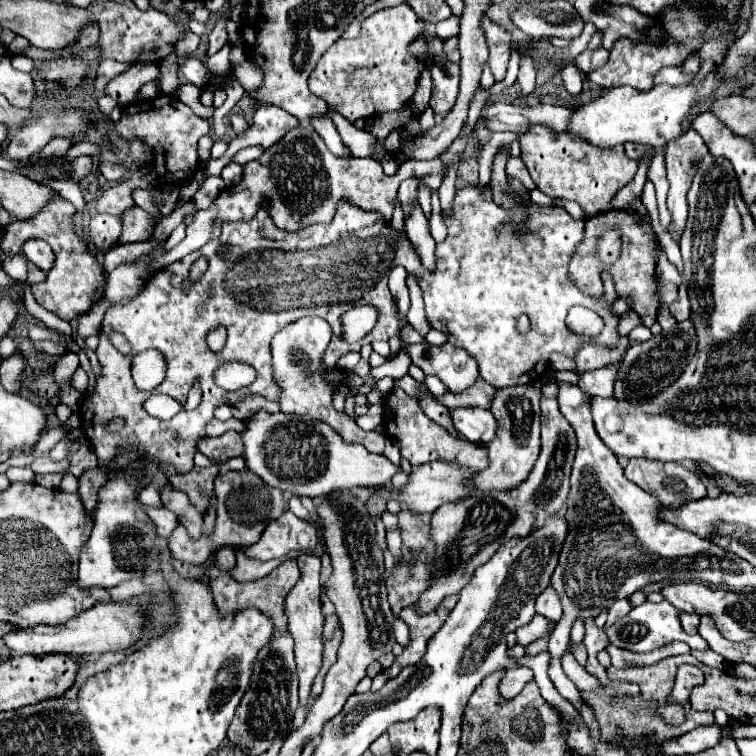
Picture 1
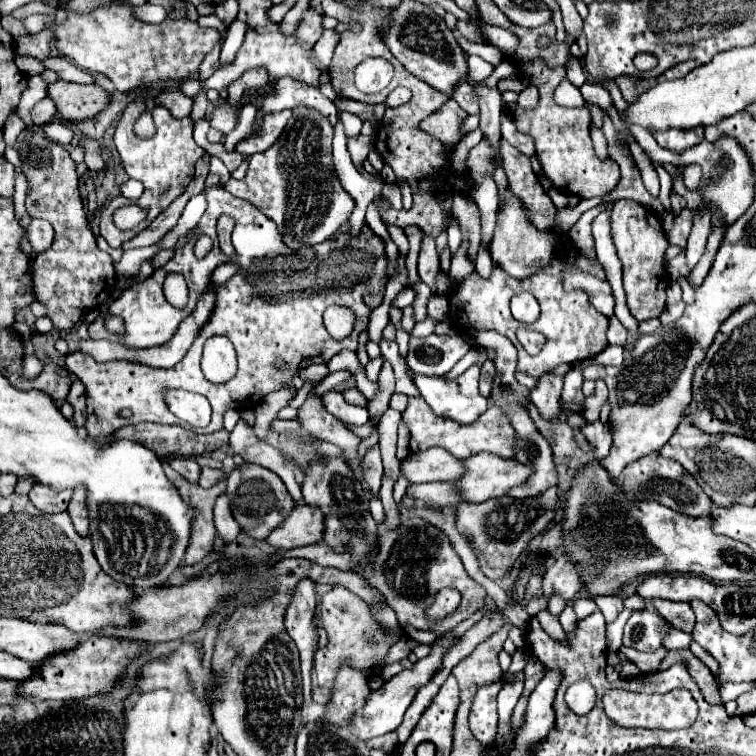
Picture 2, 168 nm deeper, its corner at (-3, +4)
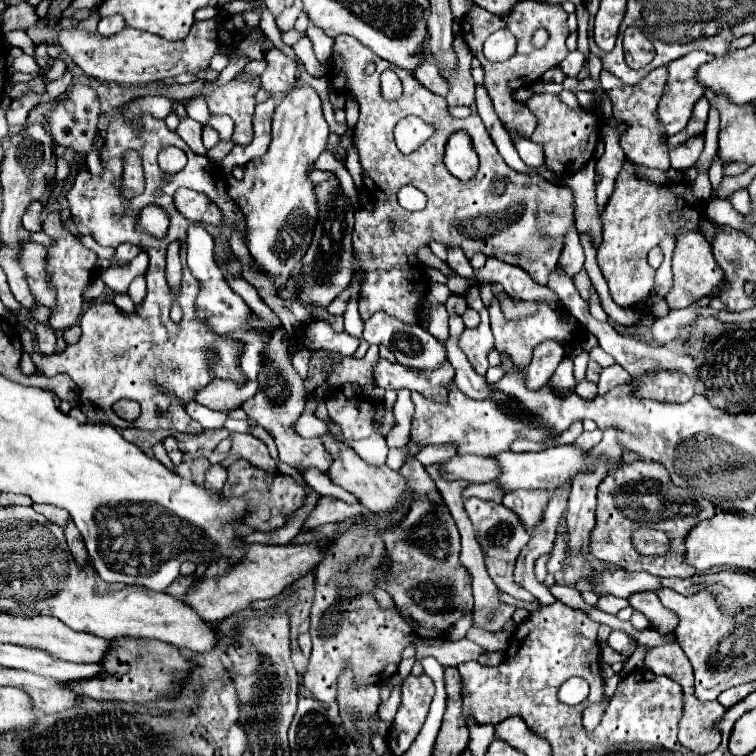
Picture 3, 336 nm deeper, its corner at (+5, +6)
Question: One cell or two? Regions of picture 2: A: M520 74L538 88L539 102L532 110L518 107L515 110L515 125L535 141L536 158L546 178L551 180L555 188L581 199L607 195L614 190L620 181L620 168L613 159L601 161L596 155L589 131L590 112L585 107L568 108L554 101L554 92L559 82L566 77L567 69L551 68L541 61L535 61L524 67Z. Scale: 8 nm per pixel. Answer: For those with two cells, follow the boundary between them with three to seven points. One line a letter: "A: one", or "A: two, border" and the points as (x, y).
A: one

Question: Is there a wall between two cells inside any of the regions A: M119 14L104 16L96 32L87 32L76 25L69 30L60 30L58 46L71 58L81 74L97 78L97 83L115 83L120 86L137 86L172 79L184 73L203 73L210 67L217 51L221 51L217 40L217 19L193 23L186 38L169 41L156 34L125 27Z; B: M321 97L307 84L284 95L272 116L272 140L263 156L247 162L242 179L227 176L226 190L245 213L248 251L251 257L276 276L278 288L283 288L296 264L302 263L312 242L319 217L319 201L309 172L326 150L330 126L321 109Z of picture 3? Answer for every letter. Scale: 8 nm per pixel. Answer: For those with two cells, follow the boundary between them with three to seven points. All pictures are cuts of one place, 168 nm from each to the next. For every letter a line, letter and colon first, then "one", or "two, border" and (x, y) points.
A: two, border (124, 27), (111, 35), (103, 35), (98, 31), (96, 32)
B: one

